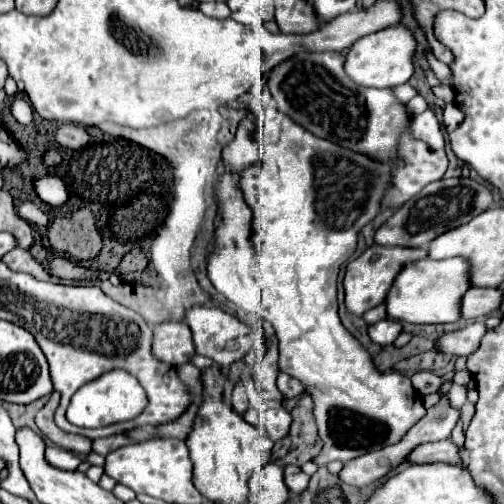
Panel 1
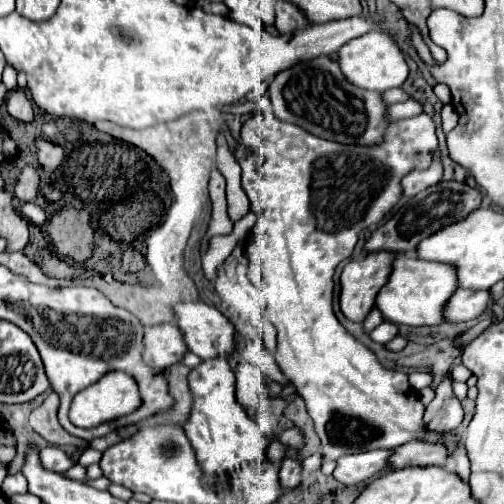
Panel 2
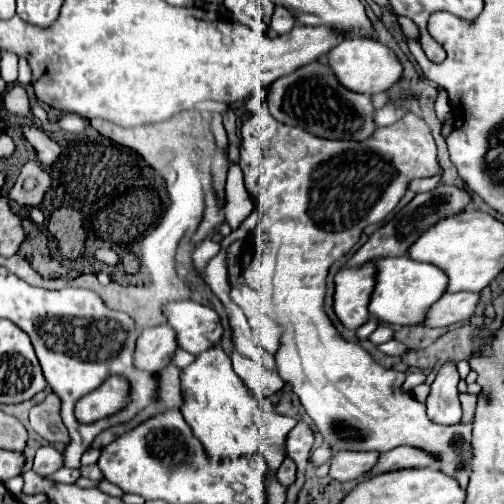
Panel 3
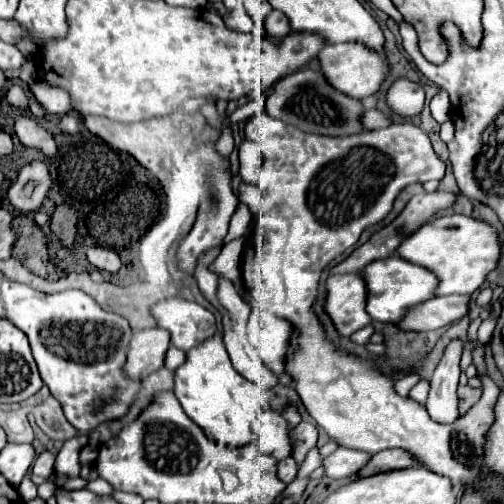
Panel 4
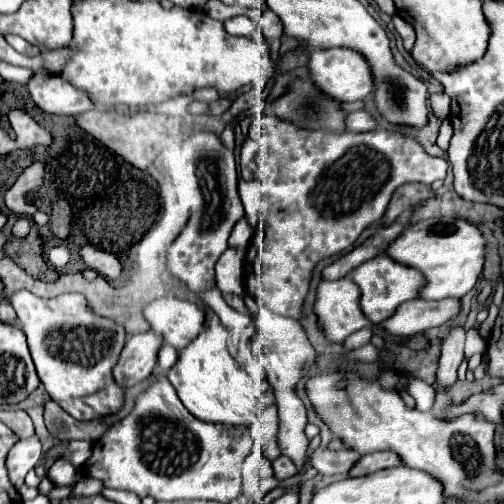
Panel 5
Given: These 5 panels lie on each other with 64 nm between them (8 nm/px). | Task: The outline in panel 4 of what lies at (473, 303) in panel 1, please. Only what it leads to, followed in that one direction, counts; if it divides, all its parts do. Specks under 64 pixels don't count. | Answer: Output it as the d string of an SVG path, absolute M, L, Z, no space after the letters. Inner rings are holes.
M440 296L426 300L424 304L416 304L416 308L412 308L396 326L406 332L438 330L460 320L468 312L468 302L470 296Z

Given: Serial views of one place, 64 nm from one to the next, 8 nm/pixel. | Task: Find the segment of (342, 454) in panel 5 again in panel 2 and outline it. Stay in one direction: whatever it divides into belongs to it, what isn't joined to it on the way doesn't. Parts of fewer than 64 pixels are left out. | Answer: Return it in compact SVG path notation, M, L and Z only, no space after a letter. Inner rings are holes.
M370 450L370 452L340 456L340 460L336 460L334 478L346 486L360 484L382 472L388 464L390 454L392 454L390 450Z

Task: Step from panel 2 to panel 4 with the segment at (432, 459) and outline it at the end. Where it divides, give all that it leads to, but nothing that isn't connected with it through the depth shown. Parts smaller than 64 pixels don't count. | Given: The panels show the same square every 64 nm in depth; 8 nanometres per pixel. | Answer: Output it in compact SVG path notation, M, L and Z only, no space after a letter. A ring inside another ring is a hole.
M400 448L396 450L382 450L378 454L374 454L368 464L360 470L360 476L372 476L378 472L386 472L386 470L396 470L396 468L408 468L408 466L416 466L416 462L412 460L412 456Z

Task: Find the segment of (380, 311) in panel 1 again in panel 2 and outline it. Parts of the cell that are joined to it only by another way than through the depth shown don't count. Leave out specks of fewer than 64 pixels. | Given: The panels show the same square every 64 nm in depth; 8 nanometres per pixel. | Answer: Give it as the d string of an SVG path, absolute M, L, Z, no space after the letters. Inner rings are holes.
M374 308L374 310L366 316L366 320L364 320L364 332L366 332L366 334L370 334L378 324L382 324L382 320L384 320L384 318L382 318L382 314Z

